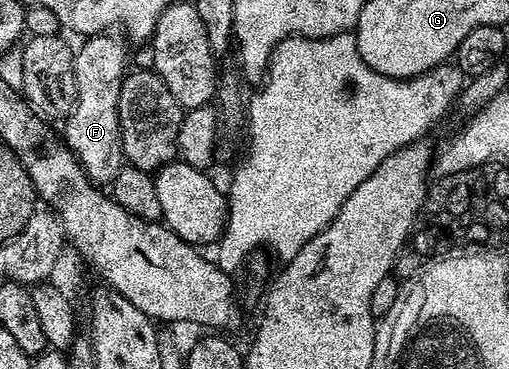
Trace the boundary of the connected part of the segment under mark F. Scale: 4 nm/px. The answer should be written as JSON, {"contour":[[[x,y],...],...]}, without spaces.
{"contour":[[[116,34],[89,36],[83,41],[81,48],[75,49],[76,58],[76,107],[63,121],[62,139],[76,157],[84,172],[97,186],[111,185],[118,170],[125,167],[124,147],[120,141],[120,119],[118,118],[118,98],[122,90],[122,82],[129,71],[128,52],[124,49],[125,41]]]}

